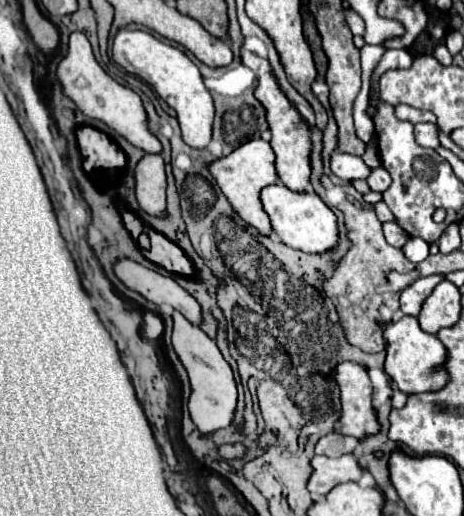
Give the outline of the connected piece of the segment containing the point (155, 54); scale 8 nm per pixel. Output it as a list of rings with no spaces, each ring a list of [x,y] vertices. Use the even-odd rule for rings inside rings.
[[[121,29],[113,37],[111,51],[113,51],[113,61],[119,67],[123,67],[131,75],[141,77],[149,85],[153,85],[157,95],[177,111],[181,135],[187,145],[197,147],[197,149],[203,149],[209,145],[211,125],[213,125],[213,115],[215,115],[213,99],[211,99],[207,87],[203,85],[197,65],[181,49],[155,39],[147,31]]]

